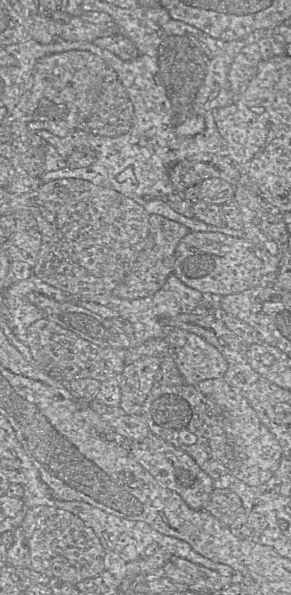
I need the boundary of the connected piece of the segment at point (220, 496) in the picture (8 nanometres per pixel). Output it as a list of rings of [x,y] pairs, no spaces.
[[[213,489],[206,510],[222,525],[235,530],[246,522],[246,513],[237,496],[225,489]]]

